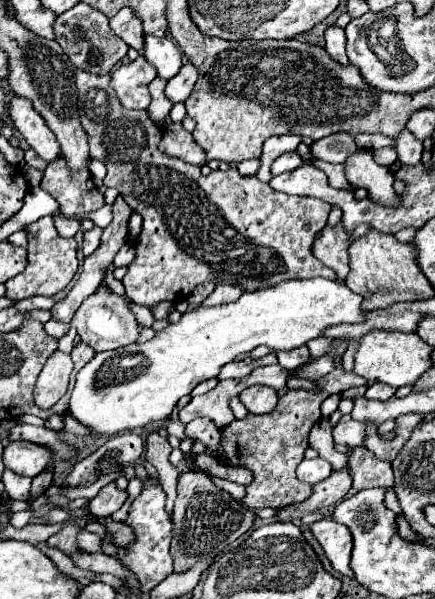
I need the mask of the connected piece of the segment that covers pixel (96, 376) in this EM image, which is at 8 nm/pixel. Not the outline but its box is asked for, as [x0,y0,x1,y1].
[70,278,364,436]

